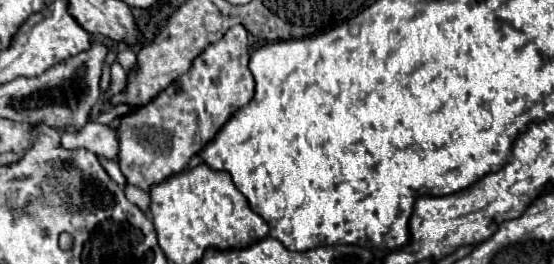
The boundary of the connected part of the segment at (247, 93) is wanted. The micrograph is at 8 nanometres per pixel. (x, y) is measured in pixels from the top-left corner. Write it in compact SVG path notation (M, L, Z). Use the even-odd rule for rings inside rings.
M233 26L219 42L209 44L193 60L191 70L175 84L165 88L147 106L135 108L121 118L117 128L119 168L129 184L149 192L151 186L187 168L189 160L213 140L231 114L253 98L255 82L247 62L247 30L243 26Z

